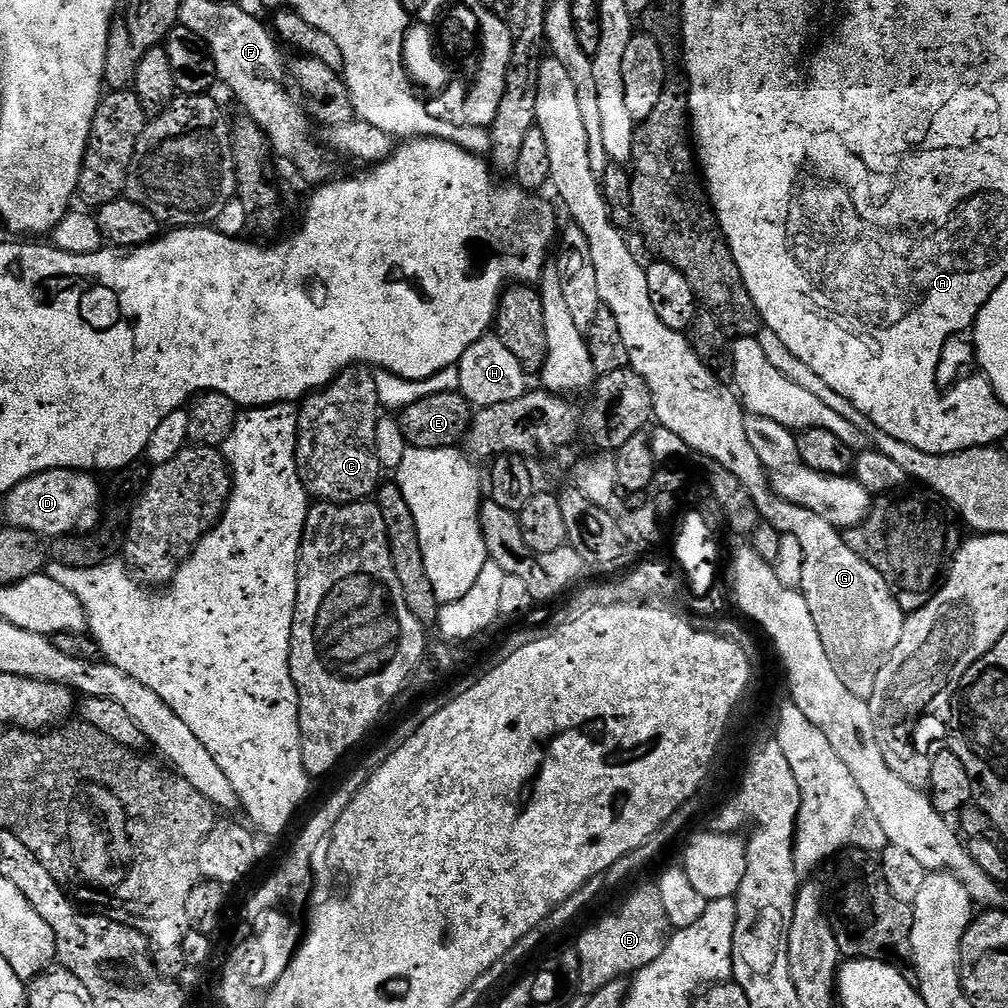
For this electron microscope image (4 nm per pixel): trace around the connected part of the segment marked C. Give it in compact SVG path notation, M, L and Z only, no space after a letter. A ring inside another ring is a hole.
M368 366L345 368L327 388L307 397L306 405L312 415L312 453L306 468L312 471L311 491L315 495L317 492L324 502L353 504L375 497L380 491L386 469L377 448L382 431L377 377Z

